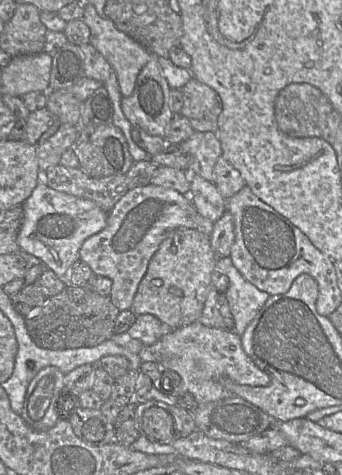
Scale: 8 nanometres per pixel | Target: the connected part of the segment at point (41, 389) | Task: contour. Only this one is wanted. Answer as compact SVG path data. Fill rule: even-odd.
M42 368L28 385L21 416L35 430L45 431L59 420L56 402L64 388L64 377L58 368Z

